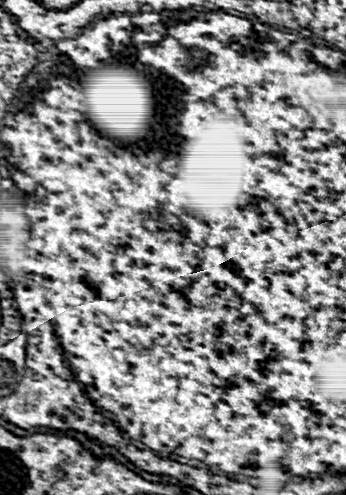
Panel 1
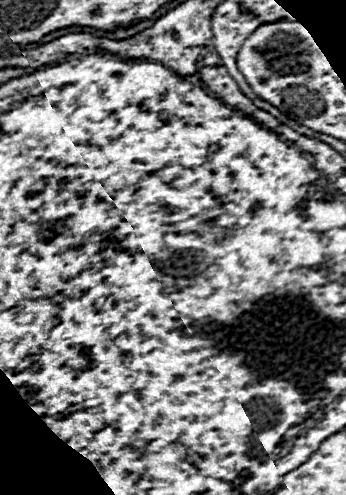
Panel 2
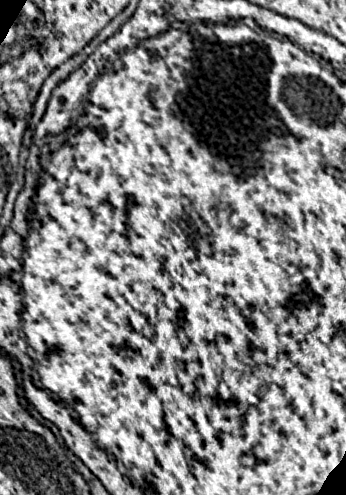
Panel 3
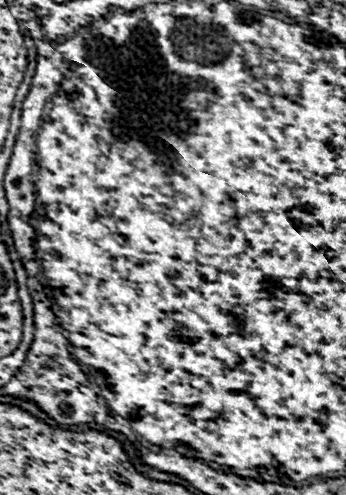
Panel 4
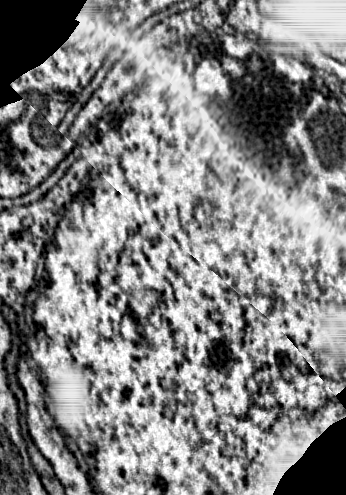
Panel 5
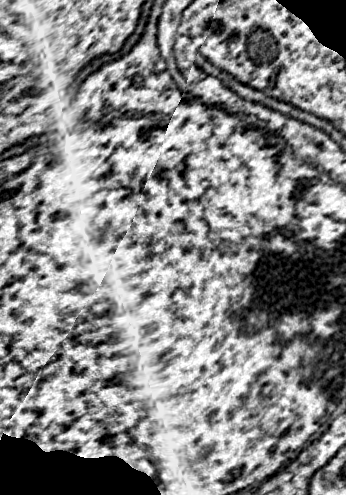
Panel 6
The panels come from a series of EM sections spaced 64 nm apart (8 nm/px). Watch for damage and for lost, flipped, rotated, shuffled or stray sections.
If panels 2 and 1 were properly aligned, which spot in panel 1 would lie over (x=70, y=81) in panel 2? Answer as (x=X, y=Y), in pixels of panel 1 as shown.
(x=173, y=428)

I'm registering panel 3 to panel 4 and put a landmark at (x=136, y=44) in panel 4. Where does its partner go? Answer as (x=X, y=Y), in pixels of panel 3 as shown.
(x=248, y=65)

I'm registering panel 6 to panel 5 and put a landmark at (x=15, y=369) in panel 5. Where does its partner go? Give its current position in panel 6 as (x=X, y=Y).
(x=21, y=140)

